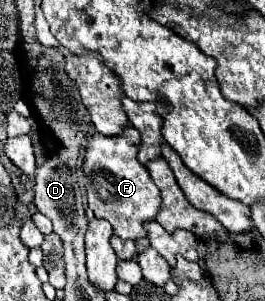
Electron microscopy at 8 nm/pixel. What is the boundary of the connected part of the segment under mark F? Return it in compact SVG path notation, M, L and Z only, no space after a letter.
M125 126L123 134L103 136L93 134L85 146L83 174L87 190L87 206L93 210L95 218L103 218L113 226L113 234L127 240L137 240L147 236L143 222L155 220L161 208L159 188L153 184L147 168L137 160L139 132L133 126Z

